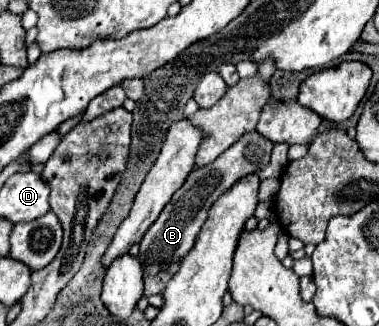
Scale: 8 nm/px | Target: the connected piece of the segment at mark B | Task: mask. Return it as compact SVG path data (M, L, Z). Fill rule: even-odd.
M251 131L251 133L245 133L227 151L223 151L213 163L193 169L189 177L185 179L185 183L181 185L181 189L175 191L169 205L163 209L159 219L151 225L151 229L145 233L143 241L139 243L141 251L137 259L141 261L143 269L147 273L159 273L161 269L167 269L179 263L185 257L185 253L193 247L199 235L201 223L205 223L207 211L213 205L213 201L217 201L227 189L231 189L231 185L235 185L245 175L257 173L259 169L263 169L269 163L271 149L273 149L273 143L269 139L265 139L257 131ZM249 153L251 153L251 159L249 159Z

